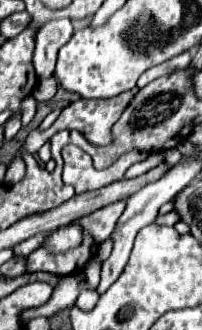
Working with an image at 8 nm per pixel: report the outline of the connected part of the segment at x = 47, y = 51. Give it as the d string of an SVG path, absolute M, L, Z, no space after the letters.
M67 18L49 20L39 26L35 32L35 50L33 50L33 68L39 80L45 80L53 74L59 48L71 38L73 26Z

